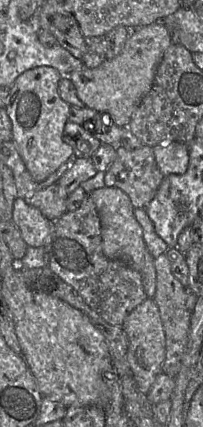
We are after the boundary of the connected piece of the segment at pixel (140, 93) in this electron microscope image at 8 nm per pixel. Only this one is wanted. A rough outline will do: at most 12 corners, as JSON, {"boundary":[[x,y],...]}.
{"boundary":[[163,21],[69,74],[84,105],[128,127],[172,43]]}

